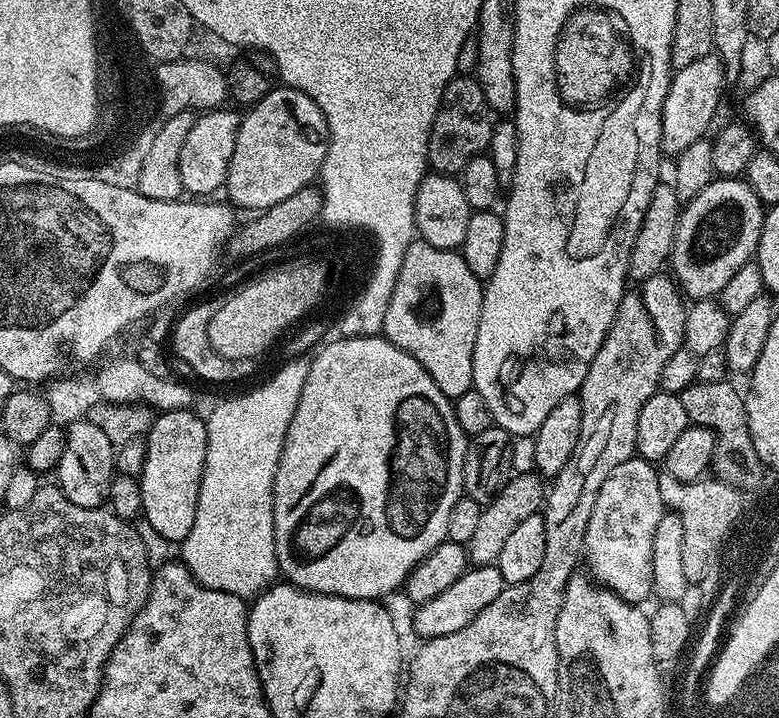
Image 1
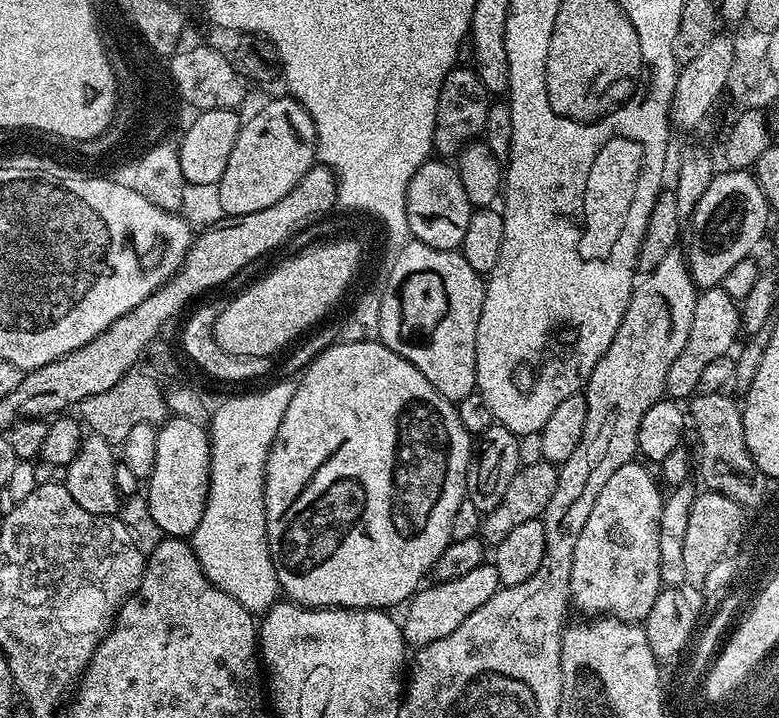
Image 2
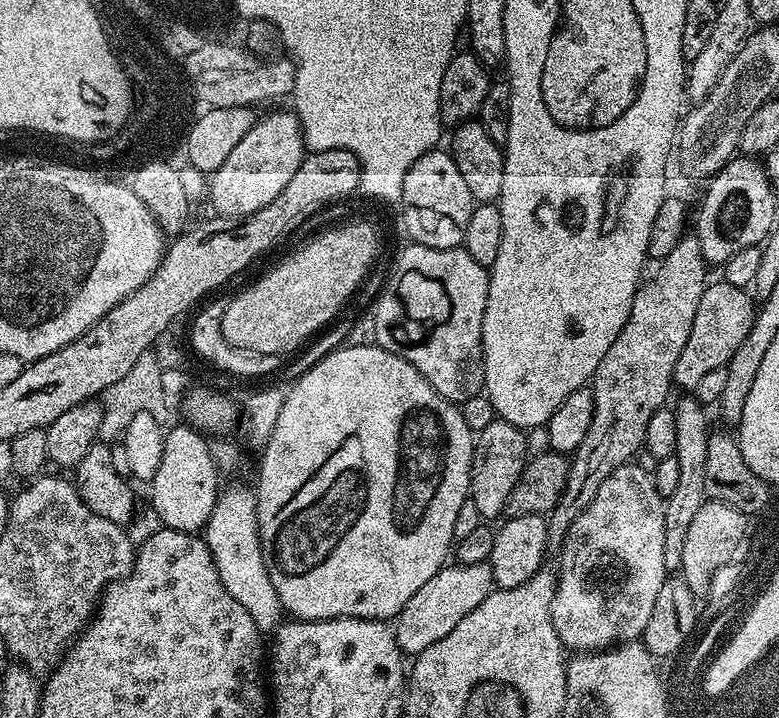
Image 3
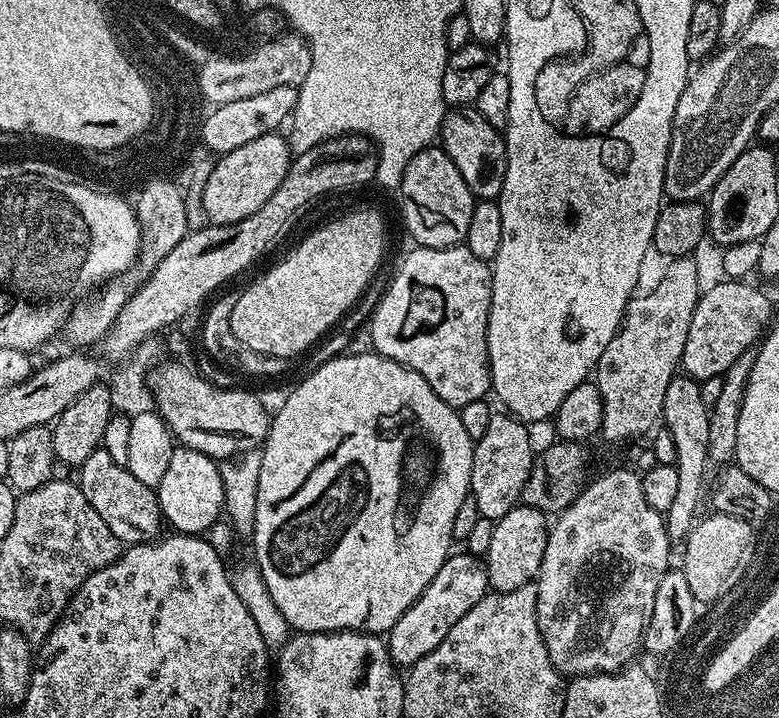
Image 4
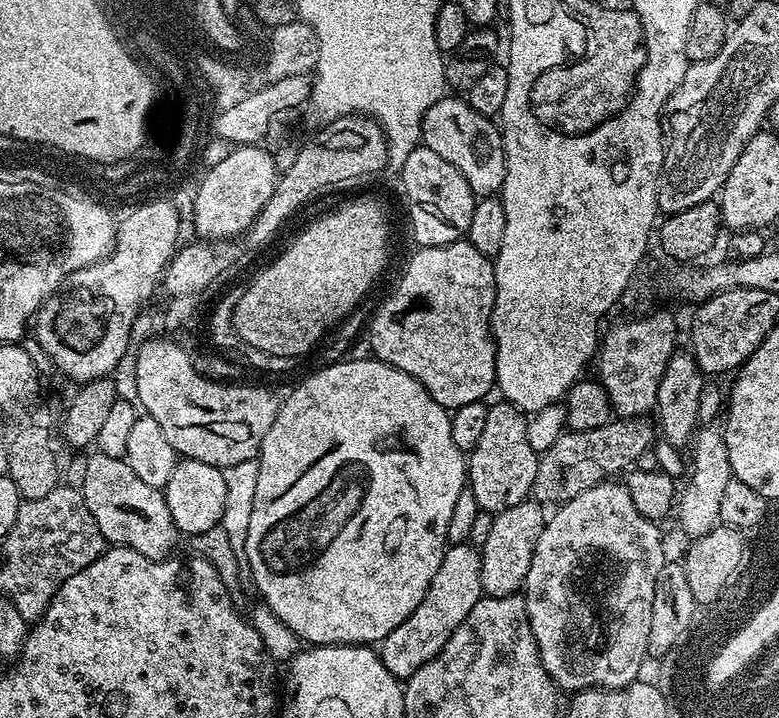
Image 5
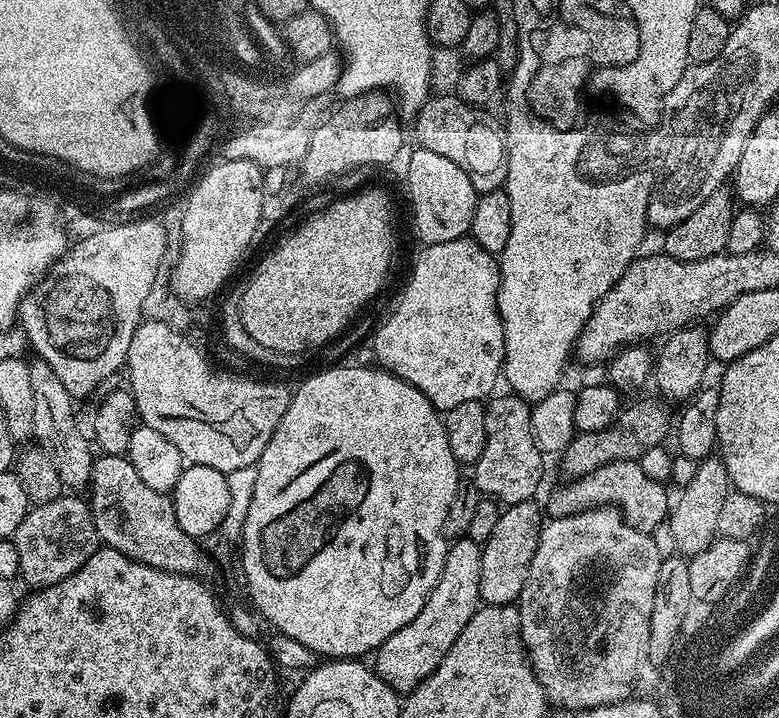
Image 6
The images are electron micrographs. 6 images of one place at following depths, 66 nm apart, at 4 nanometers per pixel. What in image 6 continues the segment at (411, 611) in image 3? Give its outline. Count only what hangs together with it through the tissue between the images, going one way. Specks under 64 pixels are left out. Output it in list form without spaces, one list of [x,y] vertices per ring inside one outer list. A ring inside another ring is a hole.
[[[467,538],[451,541],[448,546],[448,553],[446,554],[446,562],[442,566],[442,574],[432,588],[432,593],[426,598],[422,610],[418,610],[418,614],[414,617],[414,622],[406,622],[406,626],[402,626],[402,630],[398,630],[398,634],[390,634],[390,638],[386,638],[386,642],[382,642],[382,646],[376,649],[374,653],[374,659],[376,659],[374,671],[376,671],[397,694],[407,694],[411,692],[412,689],[418,687],[430,673],[434,670],[438,670],[438,662],[442,662],[442,658],[446,658],[446,650],[450,650],[450,646],[454,646],[458,634],[462,634],[462,630],[466,630],[466,622],[470,622],[470,618],[474,618],[477,608],[481,607],[482,604],[480,598],[481,570],[481,545]]]

